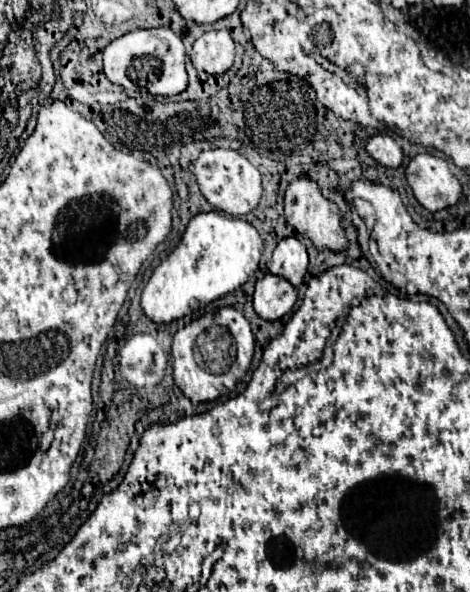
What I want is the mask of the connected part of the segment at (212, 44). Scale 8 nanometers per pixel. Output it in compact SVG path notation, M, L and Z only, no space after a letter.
M226 29L202 33L192 47L192 63L210 75L226 73L234 63L234 41Z

